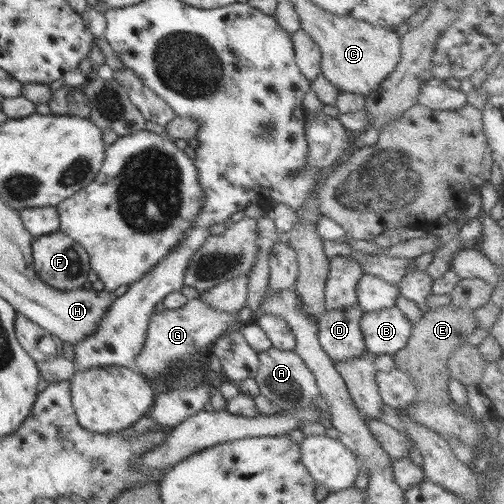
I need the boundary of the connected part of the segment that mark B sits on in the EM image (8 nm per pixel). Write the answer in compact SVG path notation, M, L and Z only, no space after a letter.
M396 306L376 312L365 312L360 319L367 353L396 354L408 344L413 325Z

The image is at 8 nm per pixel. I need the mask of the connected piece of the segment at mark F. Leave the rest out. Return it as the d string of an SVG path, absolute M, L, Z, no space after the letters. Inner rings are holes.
M59 230L47 235L37 236L32 241L33 267L37 275L52 288L69 291L84 286L91 266L89 254L73 238Z

